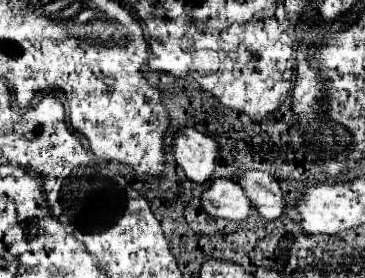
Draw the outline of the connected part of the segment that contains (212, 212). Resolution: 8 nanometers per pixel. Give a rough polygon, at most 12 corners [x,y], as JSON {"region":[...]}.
{"region":[[215,178],[201,196],[213,218],[245,220],[253,206],[239,184]]}

